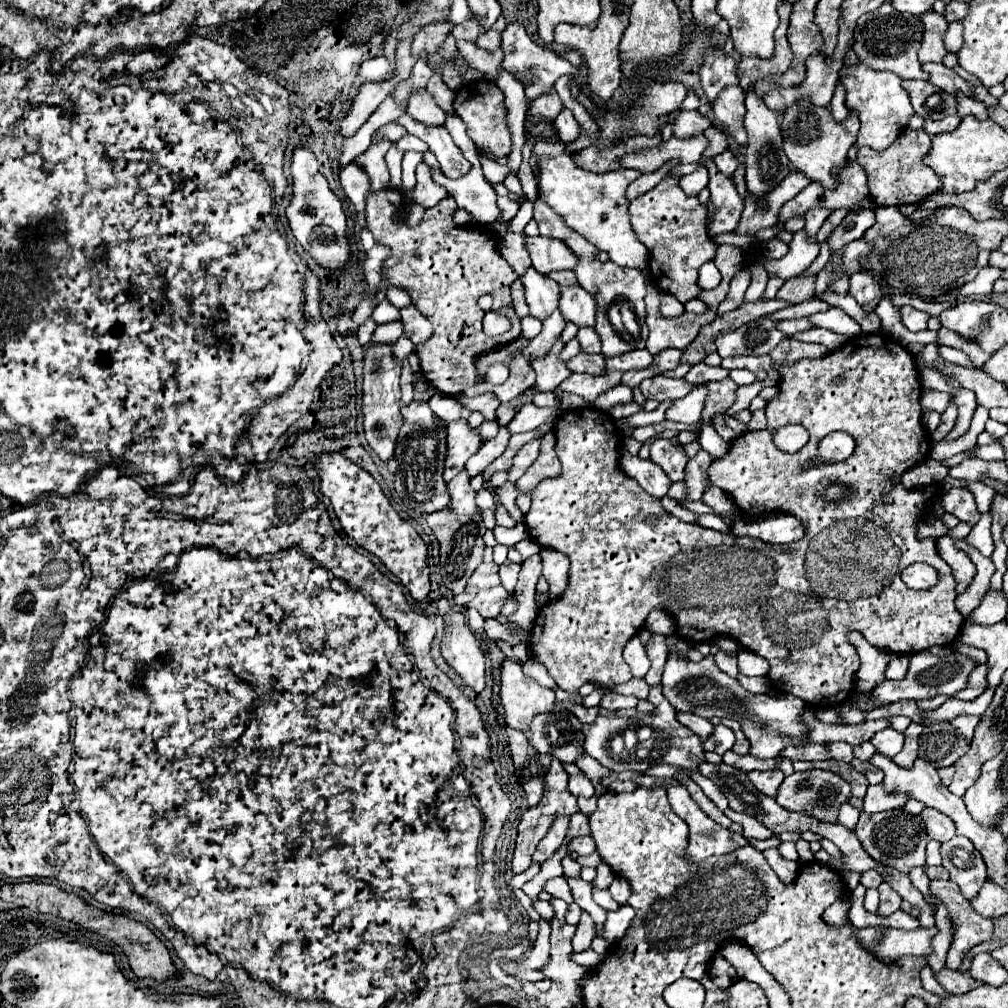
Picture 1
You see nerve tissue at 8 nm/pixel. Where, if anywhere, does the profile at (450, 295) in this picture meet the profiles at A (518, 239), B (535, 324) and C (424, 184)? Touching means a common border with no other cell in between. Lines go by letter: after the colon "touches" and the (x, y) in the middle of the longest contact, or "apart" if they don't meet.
A: touches (506, 260)
B: touches (520, 326)
C: touches (437, 203)

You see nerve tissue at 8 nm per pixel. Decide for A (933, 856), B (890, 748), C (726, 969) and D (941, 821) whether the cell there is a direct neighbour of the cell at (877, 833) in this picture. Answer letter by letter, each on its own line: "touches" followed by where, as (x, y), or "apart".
A: touches (925, 852)
B: apart
C: apart
D: touches (924, 826)

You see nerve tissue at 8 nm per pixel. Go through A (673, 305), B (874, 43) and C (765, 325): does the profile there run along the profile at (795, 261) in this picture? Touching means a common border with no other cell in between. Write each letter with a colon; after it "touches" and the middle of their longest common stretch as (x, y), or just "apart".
A: apart
B: apart
C: apart

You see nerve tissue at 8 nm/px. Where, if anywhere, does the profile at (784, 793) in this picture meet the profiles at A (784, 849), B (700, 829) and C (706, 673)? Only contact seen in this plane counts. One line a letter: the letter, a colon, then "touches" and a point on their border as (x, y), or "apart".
A: apart
B: apart
C: apart

